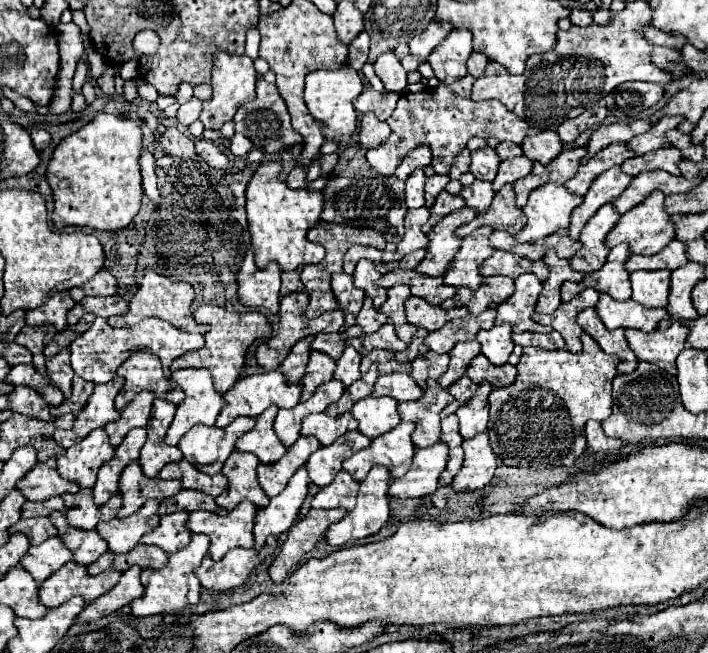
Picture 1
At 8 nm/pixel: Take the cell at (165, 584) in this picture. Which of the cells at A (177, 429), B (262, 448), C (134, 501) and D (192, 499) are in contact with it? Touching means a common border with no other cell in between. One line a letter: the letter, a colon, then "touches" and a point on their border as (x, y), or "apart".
A: apart
B: apart
C: apart
D: apart

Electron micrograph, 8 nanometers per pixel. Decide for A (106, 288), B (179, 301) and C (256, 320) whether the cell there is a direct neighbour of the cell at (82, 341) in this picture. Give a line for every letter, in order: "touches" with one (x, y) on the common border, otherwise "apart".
A: apart
B: touches (156, 317)
C: touches (187, 352)

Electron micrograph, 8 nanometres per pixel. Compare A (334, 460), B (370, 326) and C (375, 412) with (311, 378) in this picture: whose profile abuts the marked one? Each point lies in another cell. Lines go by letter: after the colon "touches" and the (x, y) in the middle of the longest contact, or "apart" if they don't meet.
A: apart
B: apart
C: apart

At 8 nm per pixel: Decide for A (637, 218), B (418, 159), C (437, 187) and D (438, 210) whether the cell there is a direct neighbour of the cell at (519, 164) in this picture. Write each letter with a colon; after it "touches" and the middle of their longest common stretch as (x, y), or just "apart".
A: apart
B: apart
C: apart
D: apart

